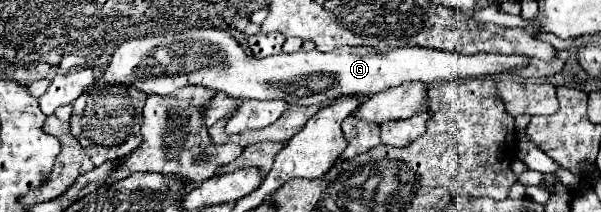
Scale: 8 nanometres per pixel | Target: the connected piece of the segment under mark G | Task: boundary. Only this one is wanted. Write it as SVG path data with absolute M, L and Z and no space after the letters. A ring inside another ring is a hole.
M189 29L185 33L171 33L163 37L141 37L131 39L119 45L119 49L113 53L111 65L101 75L107 84L135 85L143 93L155 93L155 95L169 95L179 87L185 85L203 85L209 89L215 89L219 93L227 93L235 99L283 99L285 103L295 105L315 105L329 99L335 99L339 95L365 95L371 97L383 89L397 87L405 81L421 81L421 83L433 83L433 81L451 81L451 79L475 79L475 77L487 77L487 75L499 75L511 69L523 69L529 65L529 57L525 55L491 55L491 53L475 53L475 55L463 55L463 53L449 53L449 51L437 51L437 49L425 49L425 47L399 47L391 49L387 53L369 49L369 47L343 47L329 53L321 53L317 49L313 51L295 51L295 53L277 53L265 59L251 57L243 51L243 47L223 29Z

